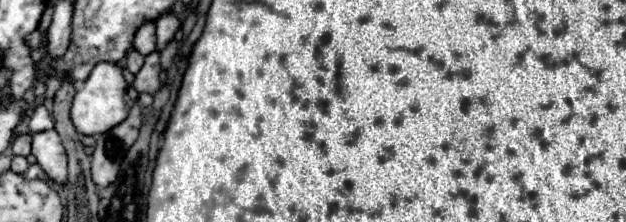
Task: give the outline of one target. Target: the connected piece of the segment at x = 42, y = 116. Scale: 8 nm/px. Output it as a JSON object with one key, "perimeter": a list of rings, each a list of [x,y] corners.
{"perimeter":[[[45,106],[35,108],[35,112],[31,116],[31,122],[29,122],[29,128],[31,128],[31,132],[41,132],[41,130],[51,130],[53,128],[53,120],[51,120]]]}

